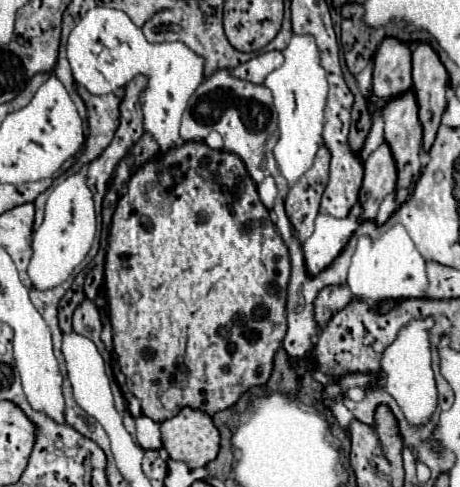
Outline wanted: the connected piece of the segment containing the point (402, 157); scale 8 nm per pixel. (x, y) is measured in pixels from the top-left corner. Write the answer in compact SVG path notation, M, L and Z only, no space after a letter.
M408 90L404 96L392 98L382 108L382 116L384 116L384 142L390 146L398 170L396 190L410 188L416 176L414 172L420 172L420 144L422 144L422 126L418 122L418 104L414 102L414 92Z

